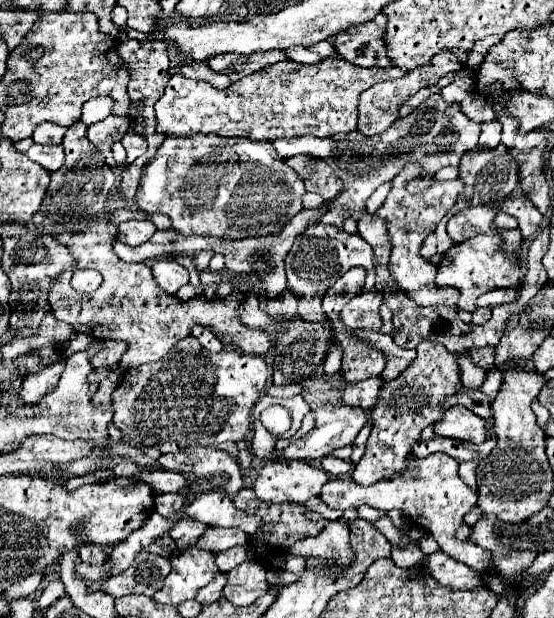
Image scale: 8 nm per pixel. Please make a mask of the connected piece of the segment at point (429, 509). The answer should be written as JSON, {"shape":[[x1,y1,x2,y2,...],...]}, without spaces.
{"shape":[[412,452,406,458,404,474,398,474,396,478,384,478,368,488,360,486,352,478,332,478,322,488,320,498,328,504,328,508,344,510,350,506,362,506,368,504,372,508,390,512,390,510,402,510,414,526,424,528,430,532,436,542,440,544,440,550,452,556,458,562,464,562,466,566,484,572,492,566,490,554,482,550,480,546,470,541,456,540,456,528,462,523,462,516,476,506,476,492,470,490,458,476,458,462,446,454,430,454,424,460,412,458]]}

